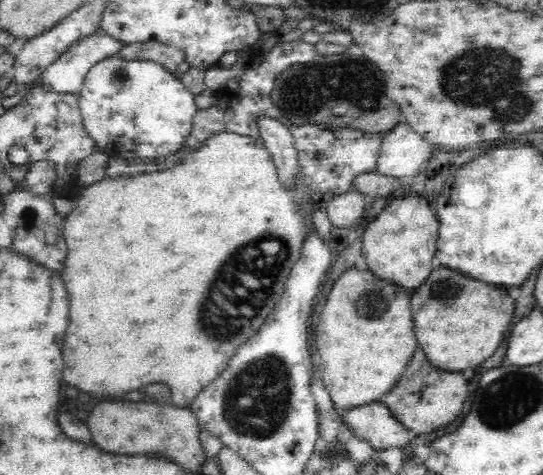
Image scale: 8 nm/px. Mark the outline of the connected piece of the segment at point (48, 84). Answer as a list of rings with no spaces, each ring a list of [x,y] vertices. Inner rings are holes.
[[[103,31],[81,39],[45,69],[41,75],[42,88],[56,94],[78,94],[89,69],[121,47],[117,39]]]

